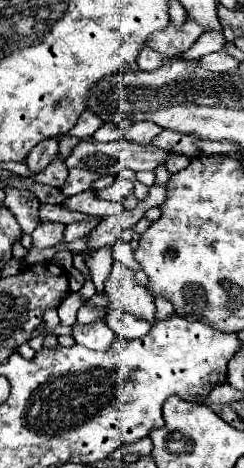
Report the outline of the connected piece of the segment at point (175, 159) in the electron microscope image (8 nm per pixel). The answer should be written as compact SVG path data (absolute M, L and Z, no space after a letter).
M172 155L166 161L166 169L168 169L168 173L178 173L178 171L186 169L188 163L190 163L190 157L186 157L186 155Z

